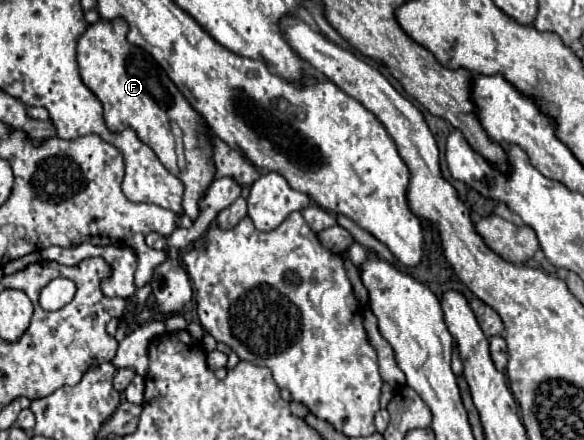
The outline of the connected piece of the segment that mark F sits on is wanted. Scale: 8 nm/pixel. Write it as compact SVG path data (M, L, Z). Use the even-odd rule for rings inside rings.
M100 19L94 25L88 25L88 29L78 39L80 77L82 77L84 85L102 101L102 105L104 105L104 121L106 121L108 129L118 133L118 131L122 131L126 127L132 127L136 131L136 135L146 145L150 145L154 149L154 153L164 163L164 167L182 179L182 183L186 185L182 207L184 207L184 213L194 221L198 217L198 199L202 197L202 193L206 191L206 187L210 185L210 181L214 179L214 173L216 173L216 167L214 167L214 161L212 161L212 141L208 137L208 125L190 107L190 103L184 99L184 95L174 87L174 83L168 79L168 75L162 71L162 67L146 51L142 51L142 57L136 57L136 55L140 55L140 49L128 43L126 33L128 33L128 27L126 27L124 19L114 19L110 23ZM170 119L174 119L180 125L182 133L184 133L184 171L180 169L178 153L174 149L174 135L170 131Z

